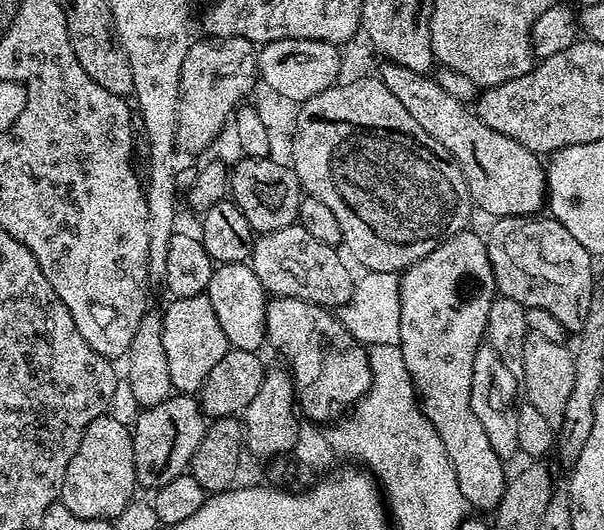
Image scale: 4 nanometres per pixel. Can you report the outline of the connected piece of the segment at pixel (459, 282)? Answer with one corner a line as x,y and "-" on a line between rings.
473,229
461,230
456,236
444,240
428,256
424,256
416,264
401,271
399,284
400,300
400,342
404,364
412,376
414,390
418,394
418,402
422,411
432,425
436,434
444,444
444,452
448,452
448,460
452,460
452,468
456,472
456,484
460,484
460,492
464,492
467,503
475,510
492,512
500,504
506,491
508,473
504,467
504,459
496,456
488,436
484,436
484,427
476,420
476,412
470,407
472,396
472,364
476,360
476,352
483,345
488,324
488,312
496,297
494,285
494,269
488,260
488,248
485,237
480,233
473,234

